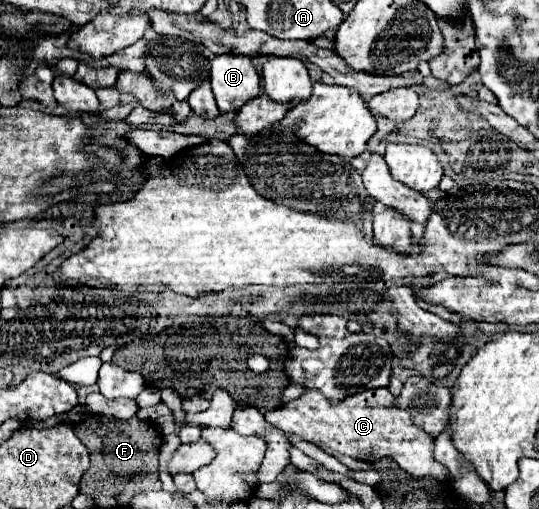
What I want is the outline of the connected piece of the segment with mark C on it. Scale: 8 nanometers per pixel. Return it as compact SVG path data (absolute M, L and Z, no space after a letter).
M364 389L336 403L320 395L320 391L304 391L298 399L266 411L266 421L288 435L298 435L314 443L326 453L338 453L368 463L390 457L414 477L434 477L440 481L448 477L448 469L434 459L434 437L416 427L408 411L396 407L396 397L388 389Z

